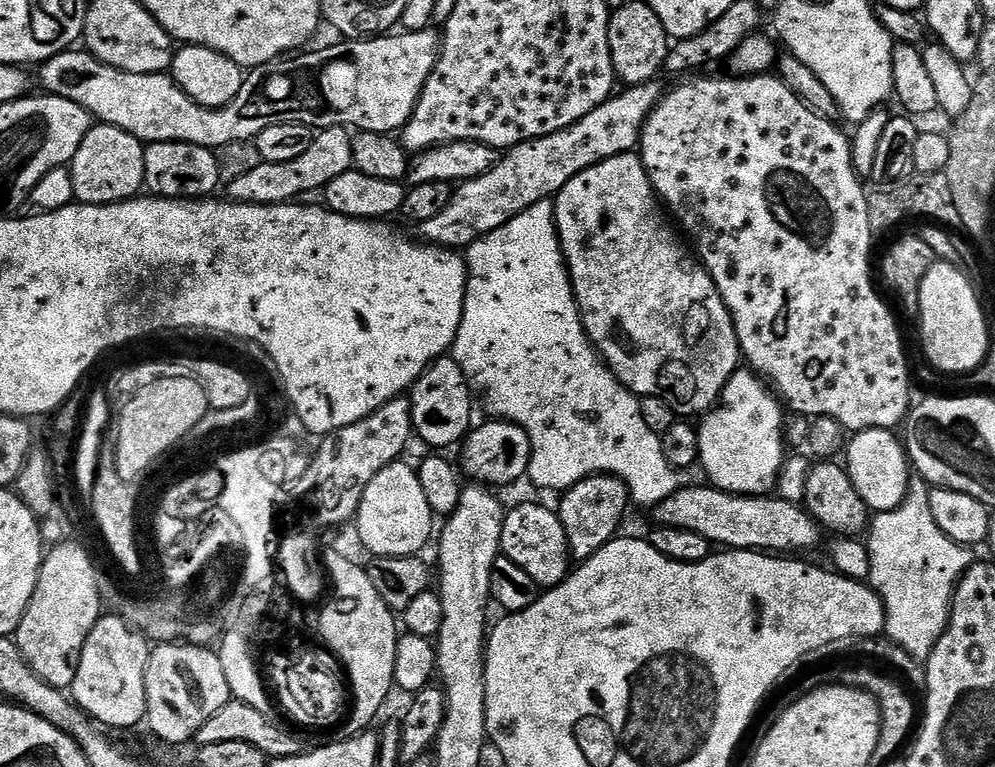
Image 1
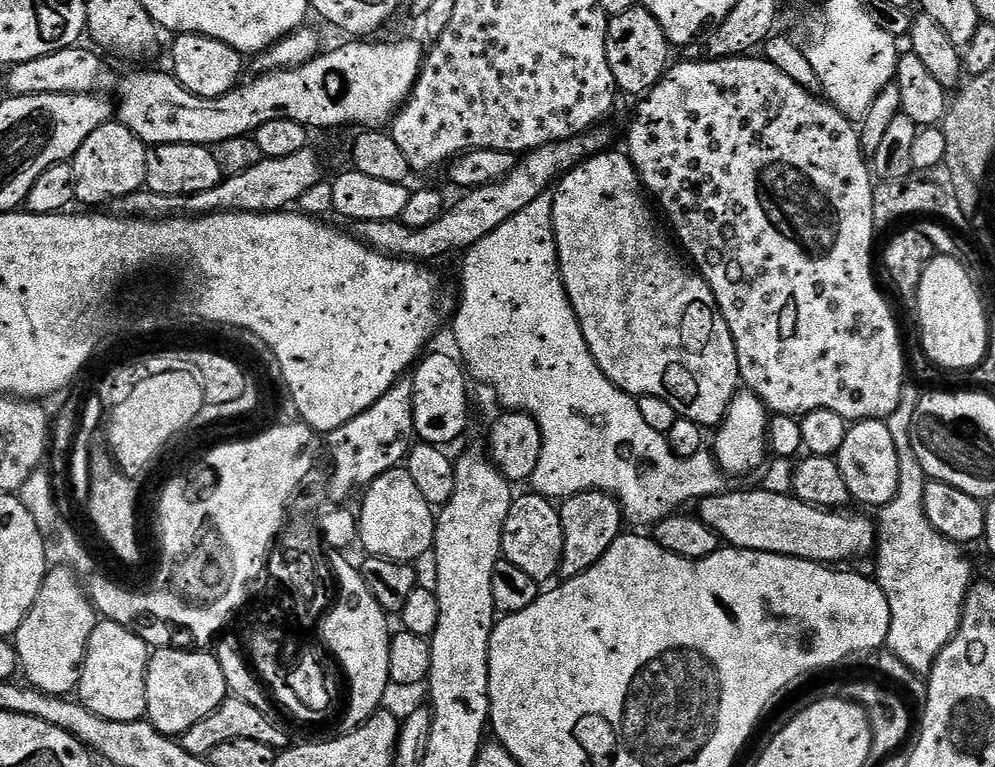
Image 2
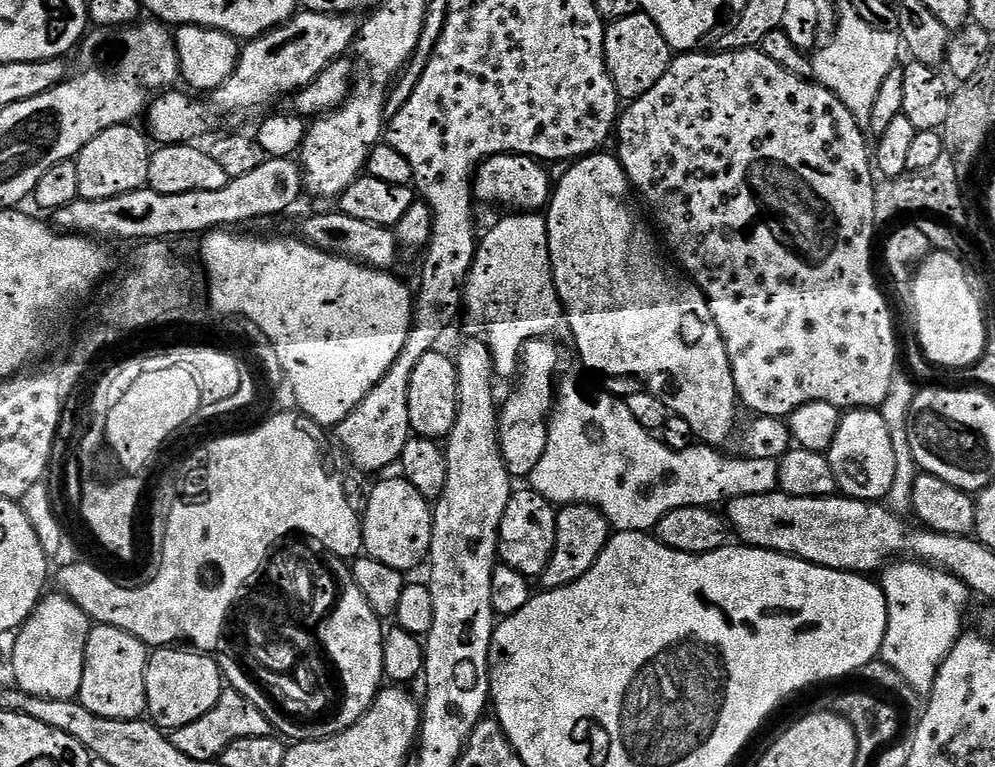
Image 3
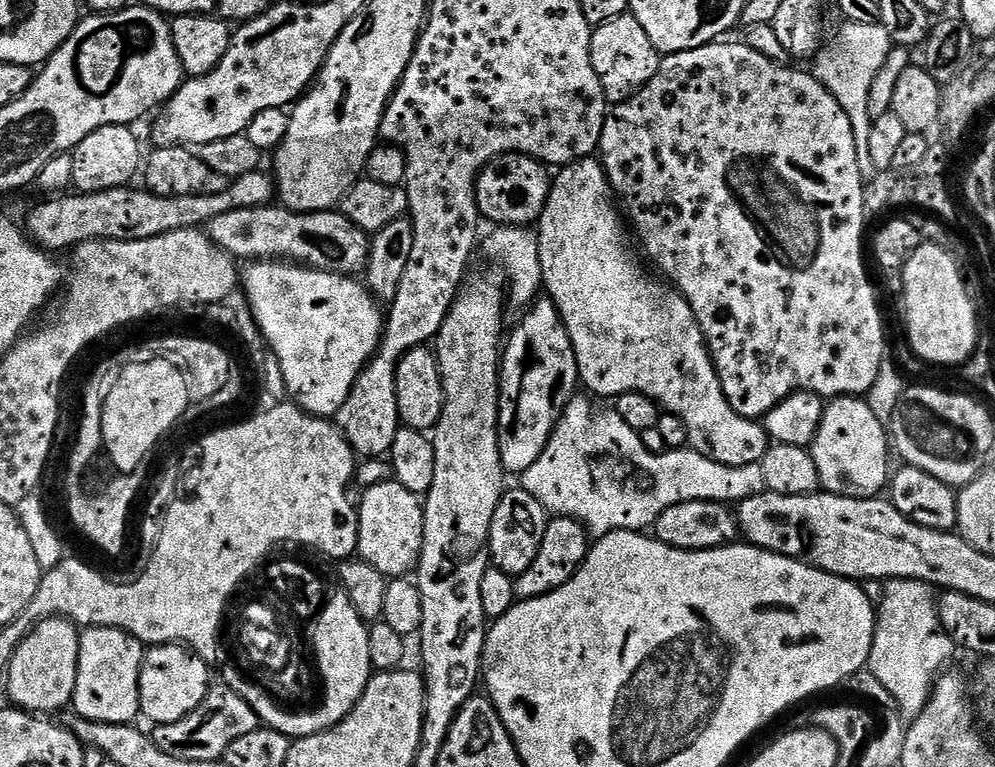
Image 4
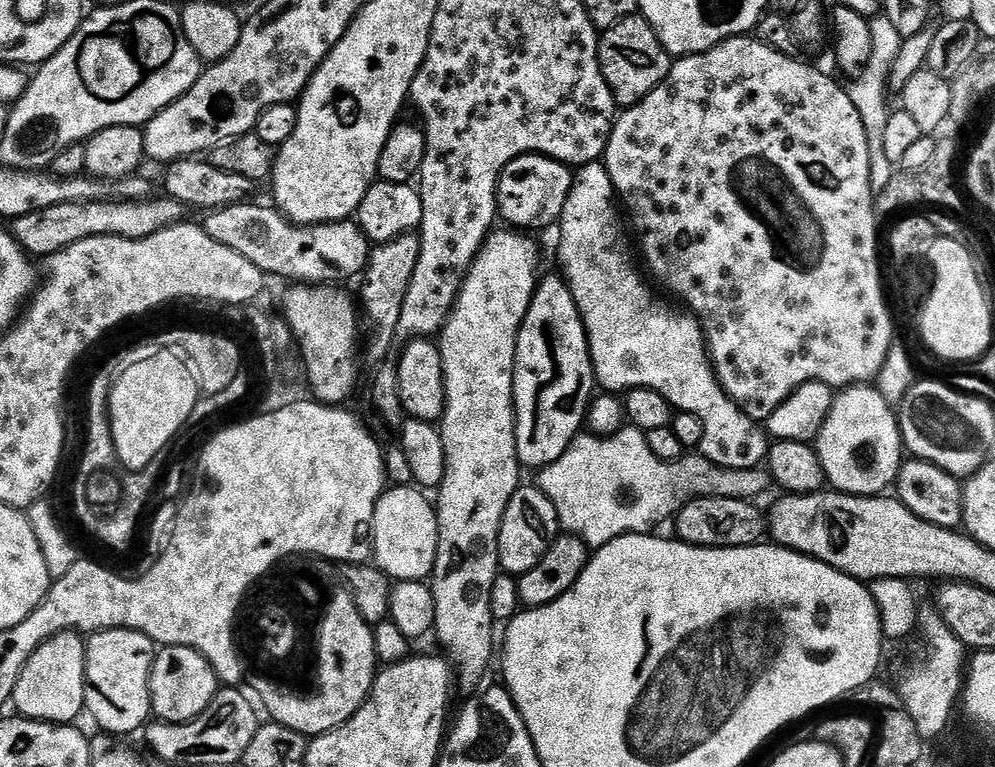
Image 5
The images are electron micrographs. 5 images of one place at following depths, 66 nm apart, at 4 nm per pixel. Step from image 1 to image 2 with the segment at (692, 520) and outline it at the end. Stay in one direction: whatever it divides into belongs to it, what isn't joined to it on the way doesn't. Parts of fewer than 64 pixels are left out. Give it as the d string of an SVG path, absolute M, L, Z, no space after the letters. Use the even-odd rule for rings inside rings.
M731 492L707 496L695 505L699 516L710 530L720 535L725 545L755 552L769 552L779 556L793 556L799 560L813 560L816 564L839 565L839 560L864 556L877 547L877 525L853 510L829 510L810 506L791 494Z

